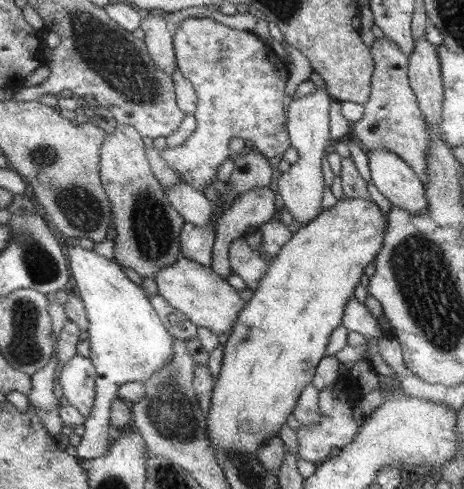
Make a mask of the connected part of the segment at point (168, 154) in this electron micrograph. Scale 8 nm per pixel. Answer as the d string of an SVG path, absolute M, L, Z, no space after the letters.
M188 18L183 20L179 27L176 30L176 34L174 36L174 44L175 44L175 58L178 63L178 67L184 77L192 83L192 87L194 87L194 91L197 94L197 107L195 112L196 118L196 129L194 132L184 141L184 143L179 146L169 148L166 147L163 150L159 150L160 156L166 160L166 162L174 168L177 172L177 175L180 178L184 178L184 183L190 184L190 186L196 188L198 192L204 192L204 188L208 186L208 184L212 184L214 182L214 176L216 176L216 172L218 172L218 168L220 168L220 164L229 158L232 155L232 152L228 150L228 142L230 138L240 137L245 141L252 141L255 146L253 150L261 150L263 156L266 158L274 158L284 156L284 152L291 147L290 135L284 128L282 128L282 124L284 124L284 106L282 106L282 98L284 98L284 86L286 86L286 82L288 82L288 76L290 76L290 72L288 72L288 68L286 68L286 64L272 52L272 48L268 48L258 36L254 36L253 32L242 32L242 30L234 29L228 26L224 26L224 24L220 24L220 22L216 22L216 20L212 20L212 18Z

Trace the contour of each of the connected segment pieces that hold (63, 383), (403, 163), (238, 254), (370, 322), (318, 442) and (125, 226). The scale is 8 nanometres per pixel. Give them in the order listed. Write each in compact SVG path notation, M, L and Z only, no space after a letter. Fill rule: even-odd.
M76 353L66 361L60 372L59 385L62 387L66 404L78 409L82 417L88 418L94 408L98 372L90 358Z
M386 146L368 148L371 181L393 208L422 214L428 208L427 187L405 159Z
M244 236L230 244L229 261L232 272L242 277L246 286L253 291L258 289L260 280L267 276L270 265L247 244Z
M351 298L348 301L343 314L343 323L348 332L358 332L368 341L370 338L374 338L374 340L384 338L378 319L357 298Z
M340 378L334 385L326 386L320 392L320 413L321 419L317 426L300 426L298 430L298 453L297 456L302 460L313 464L320 464L330 458L332 448L344 449L355 441L359 435L359 425L354 420L352 408L354 401L362 391L357 383L346 378Z
M120 125L104 141L103 148L103 184L108 197L112 201L116 229L114 240L114 258L122 267L132 268L142 276L155 279L160 269L170 266L182 257L182 230L186 225L179 211L168 201L167 191L164 190L157 176L152 174L152 167L148 163L147 139L132 125Z

